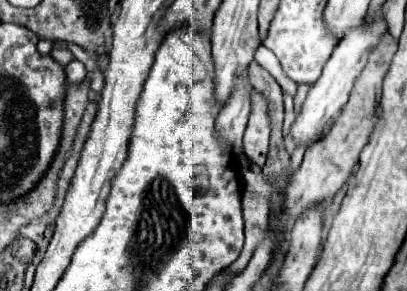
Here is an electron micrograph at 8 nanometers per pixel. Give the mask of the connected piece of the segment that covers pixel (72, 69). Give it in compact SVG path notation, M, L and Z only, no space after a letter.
M72 61L66 65L66 75L68 75L68 83L70 85L78 85L86 79L86 69L80 61Z

